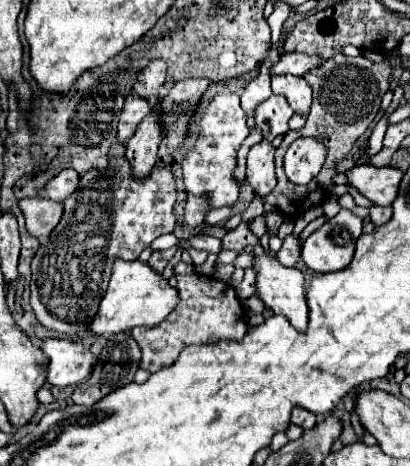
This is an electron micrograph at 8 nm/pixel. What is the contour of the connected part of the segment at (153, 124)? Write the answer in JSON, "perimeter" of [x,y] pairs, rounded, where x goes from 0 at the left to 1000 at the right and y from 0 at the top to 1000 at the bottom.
{"perimeter":[[[373,230],[368,247],[334,273],[334,285],[310,303],[310,345],[324,367],[324,384],[359,384],[378,363],[383,315],[398,298],[388,273],[388,234]]]}

